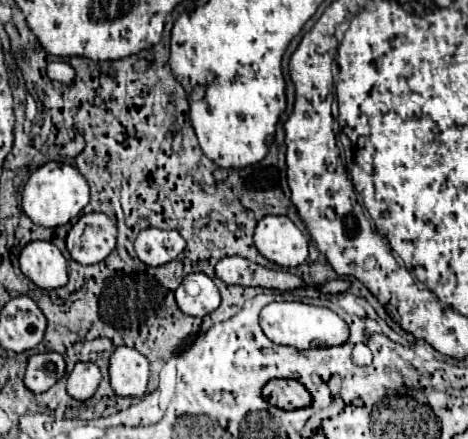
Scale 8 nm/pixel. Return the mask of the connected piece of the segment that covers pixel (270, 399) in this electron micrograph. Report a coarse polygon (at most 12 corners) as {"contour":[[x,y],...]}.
{"contour":[[271,379],[261,395],[285,411],[311,403],[309,391],[295,379]]}

